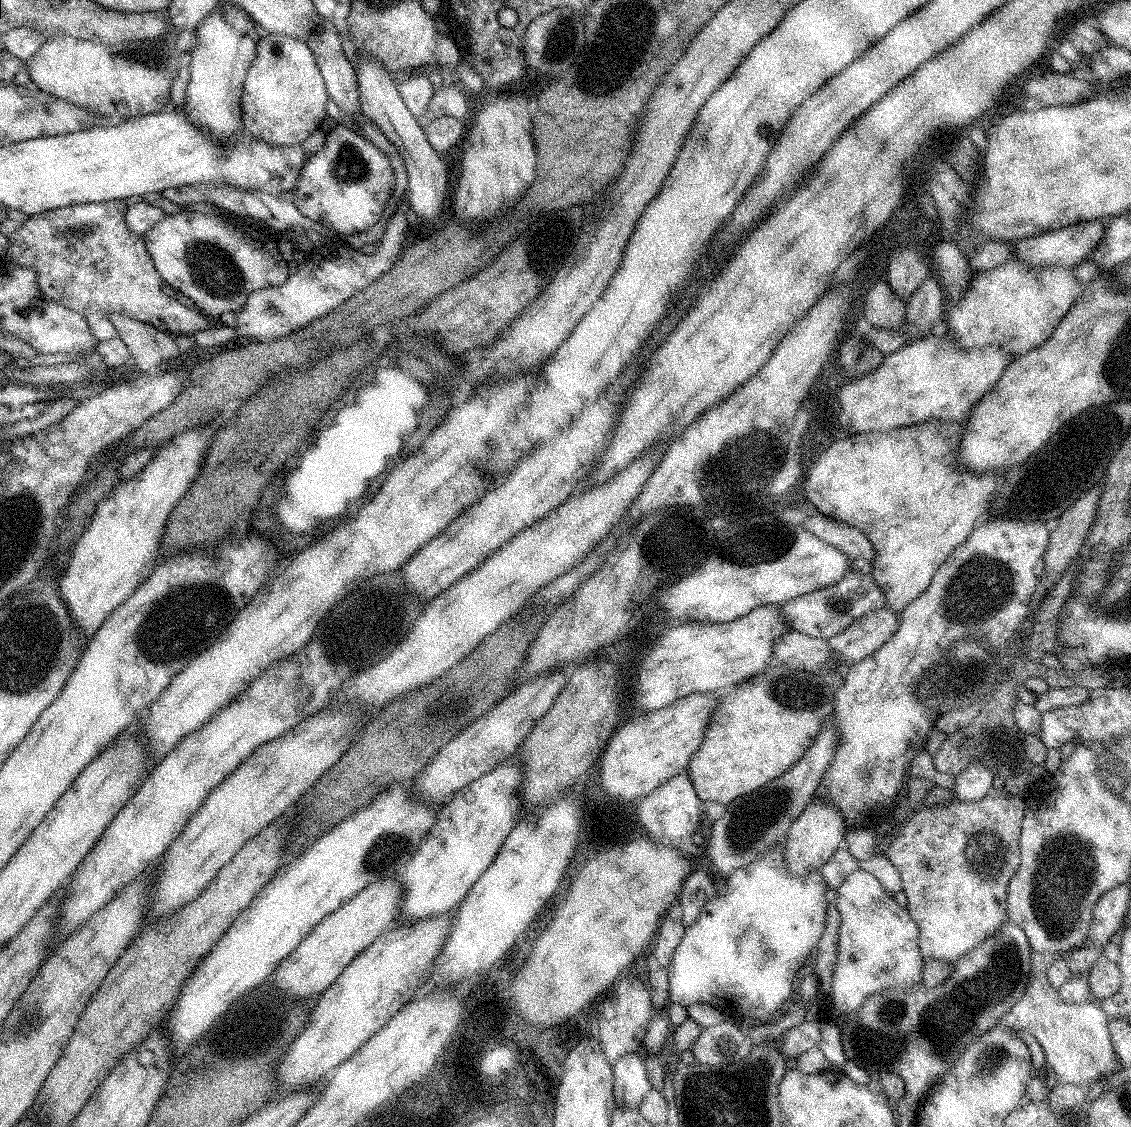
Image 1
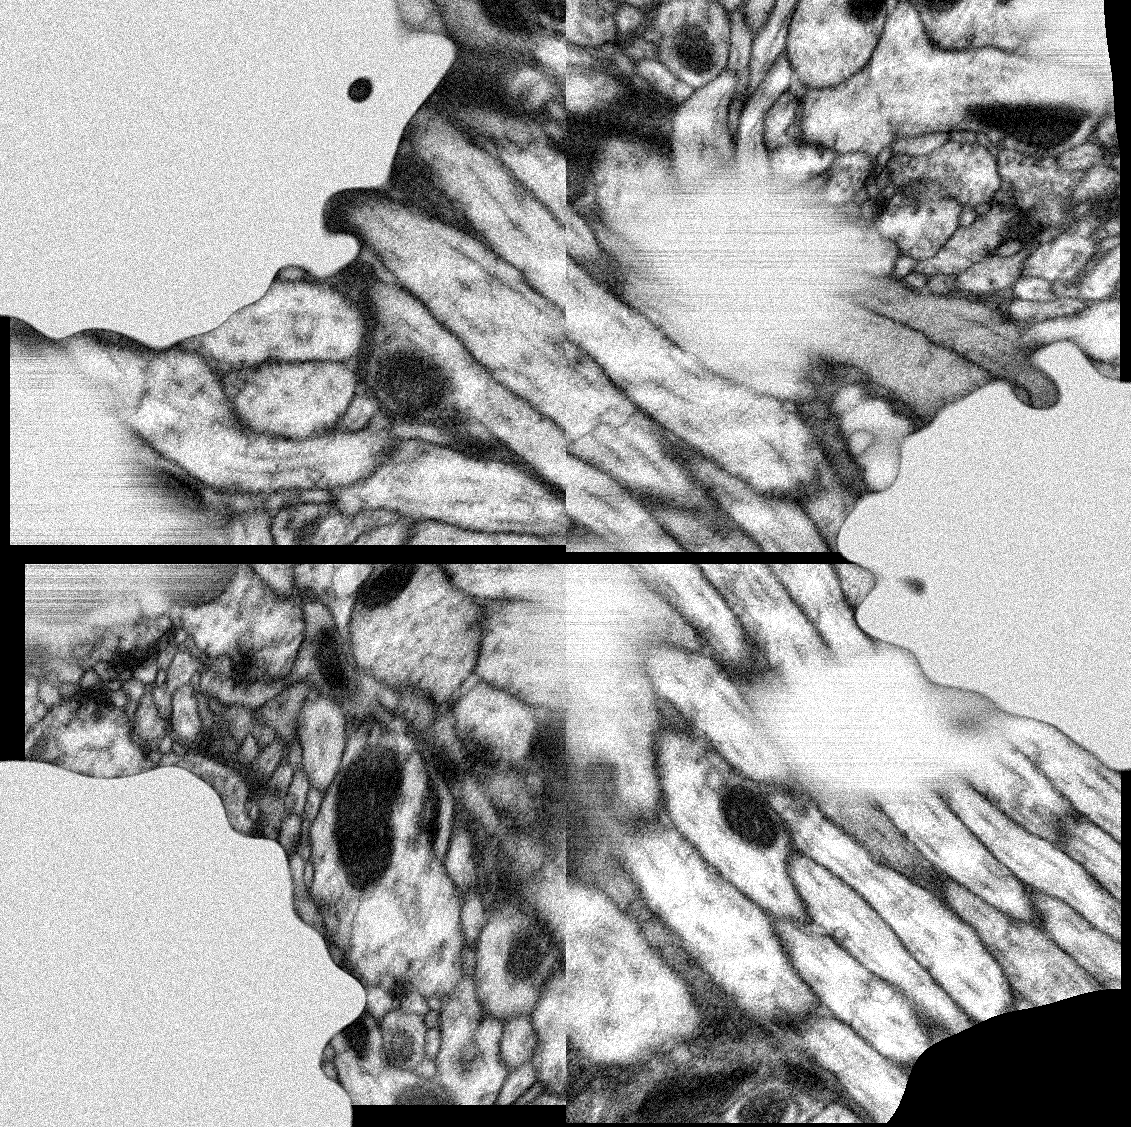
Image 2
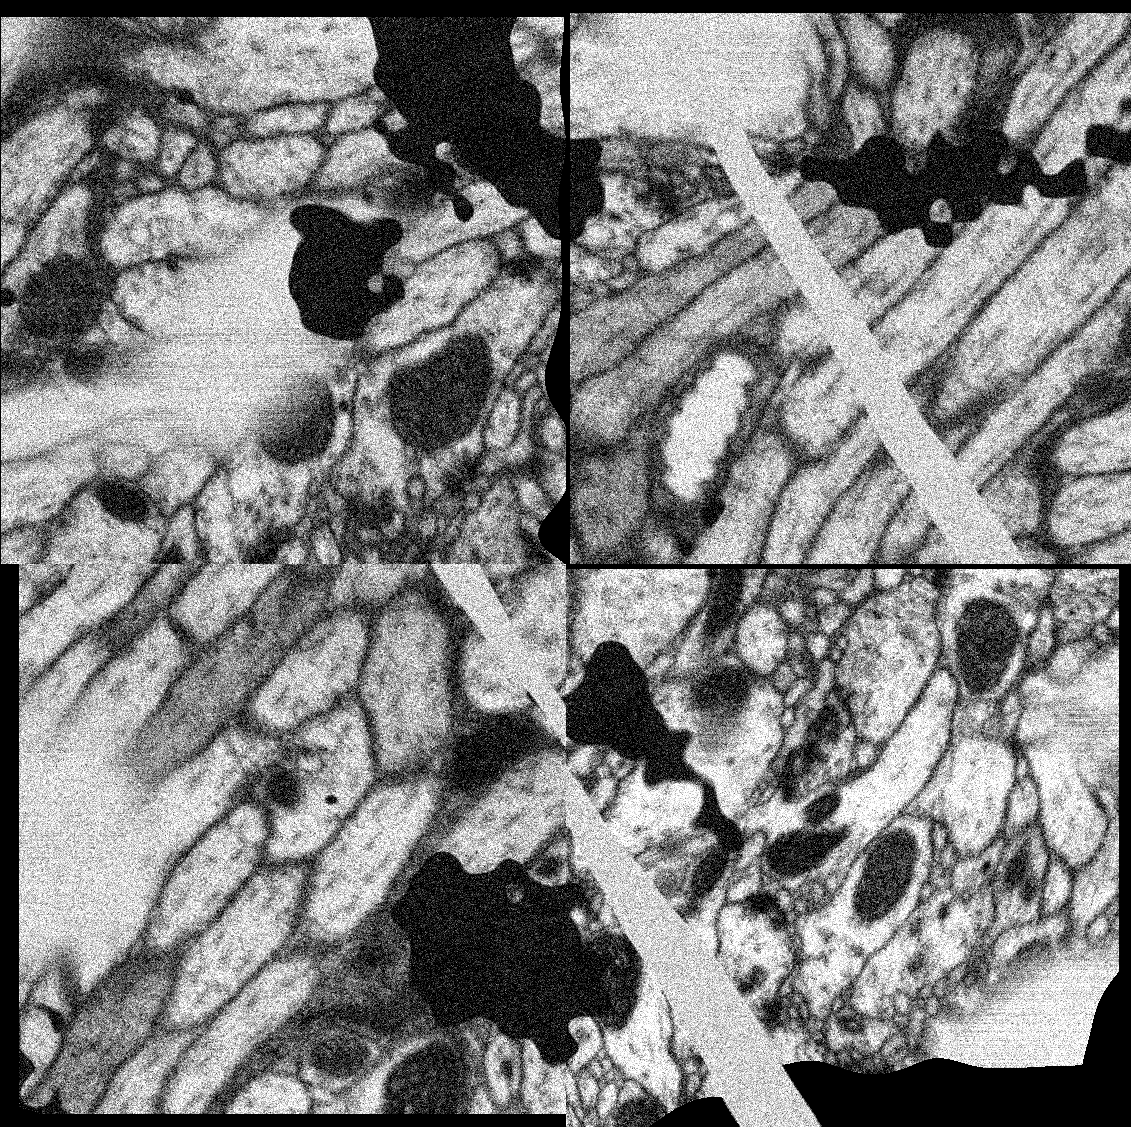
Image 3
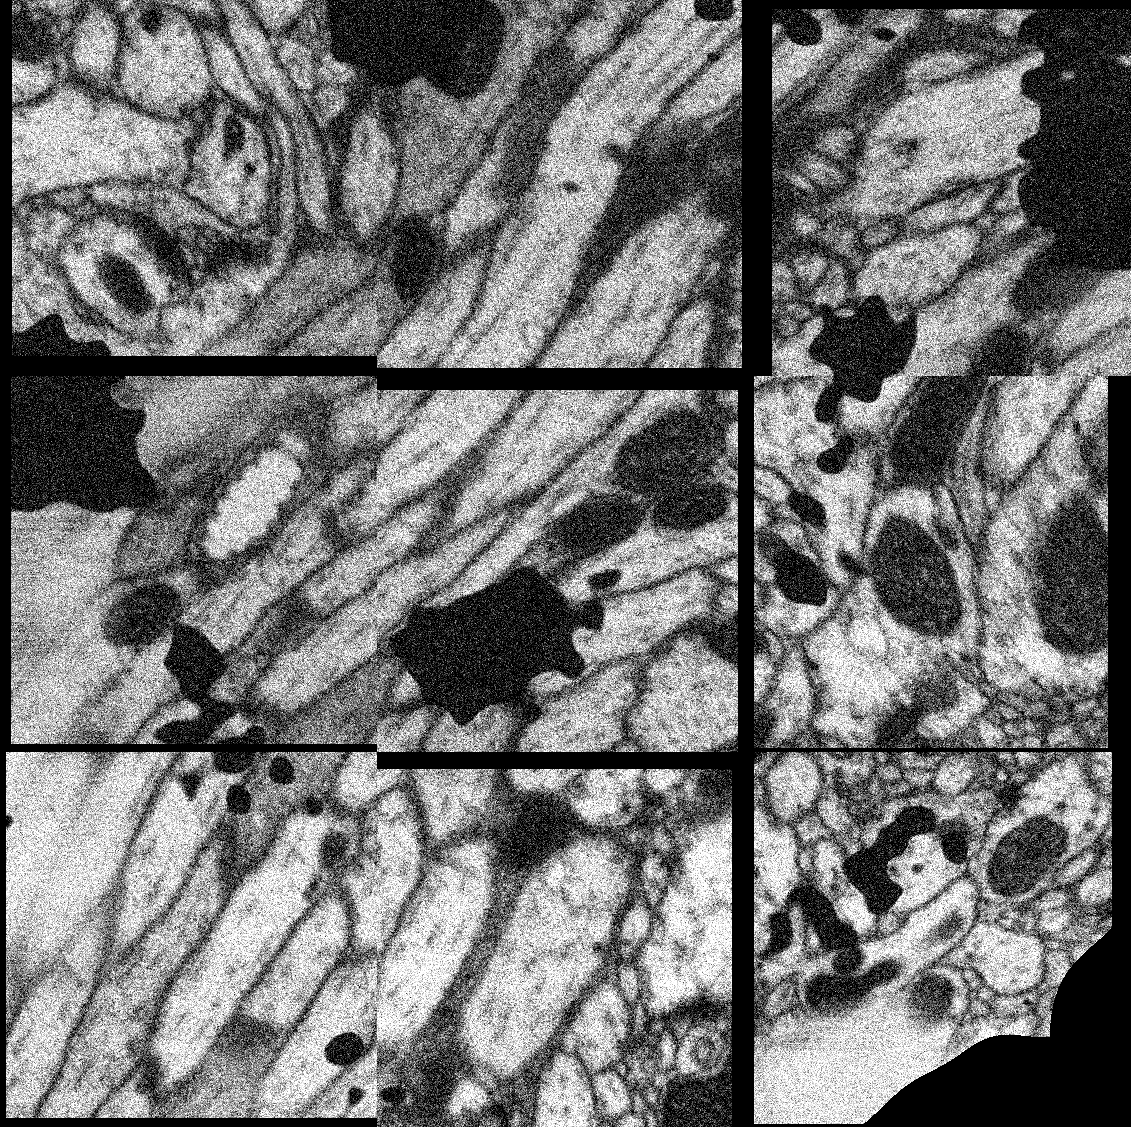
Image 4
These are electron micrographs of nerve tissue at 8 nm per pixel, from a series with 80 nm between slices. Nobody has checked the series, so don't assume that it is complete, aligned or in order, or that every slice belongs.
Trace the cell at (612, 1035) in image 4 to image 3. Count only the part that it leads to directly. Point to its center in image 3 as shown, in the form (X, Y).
(559, 873)

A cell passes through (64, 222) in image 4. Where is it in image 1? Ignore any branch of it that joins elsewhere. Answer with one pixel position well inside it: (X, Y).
(141, 216)

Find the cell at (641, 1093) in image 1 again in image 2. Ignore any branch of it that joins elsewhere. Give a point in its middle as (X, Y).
(518, 1050)

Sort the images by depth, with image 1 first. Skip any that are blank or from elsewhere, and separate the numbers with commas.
1, 4, 3, 2

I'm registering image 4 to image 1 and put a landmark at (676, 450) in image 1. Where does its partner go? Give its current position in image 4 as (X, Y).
(589, 447)

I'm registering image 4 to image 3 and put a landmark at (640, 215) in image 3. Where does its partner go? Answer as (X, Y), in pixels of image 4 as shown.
(157, 288)

